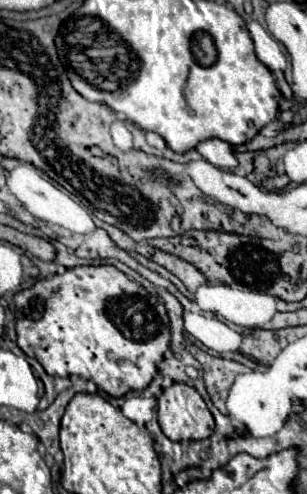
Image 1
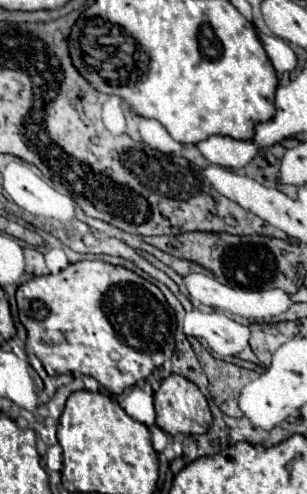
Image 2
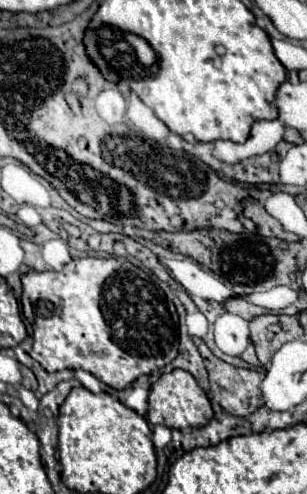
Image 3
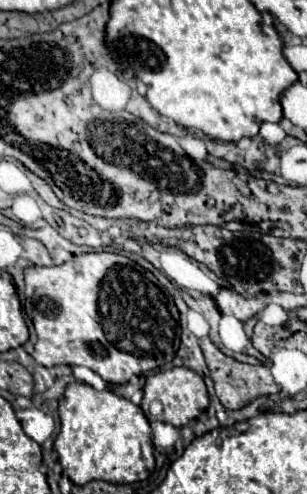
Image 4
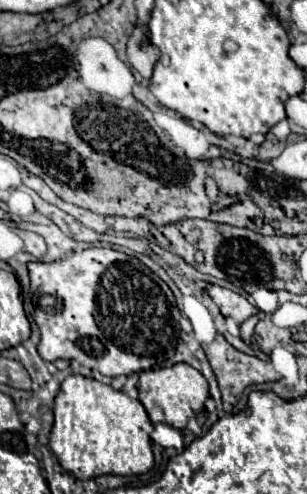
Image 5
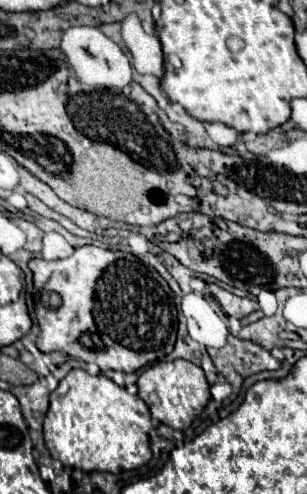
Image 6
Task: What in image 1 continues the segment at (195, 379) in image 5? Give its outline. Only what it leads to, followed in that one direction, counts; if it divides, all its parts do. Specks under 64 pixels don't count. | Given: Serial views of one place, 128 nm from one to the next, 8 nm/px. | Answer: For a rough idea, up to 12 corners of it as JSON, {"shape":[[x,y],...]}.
{"shape":[[188,384],[158,398],[158,424],[172,442],[202,440],[214,416]]}

